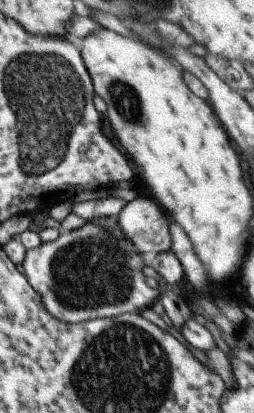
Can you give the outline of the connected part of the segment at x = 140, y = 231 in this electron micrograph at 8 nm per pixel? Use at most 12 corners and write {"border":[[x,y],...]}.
{"border":[[135,198],[116,220],[150,260],[171,251],[168,217],[155,200]]}

